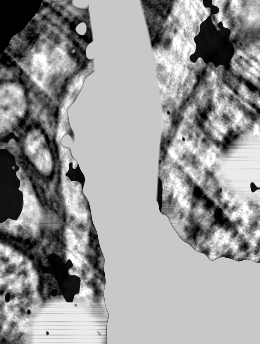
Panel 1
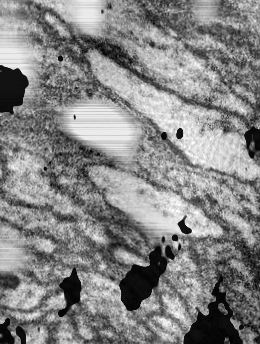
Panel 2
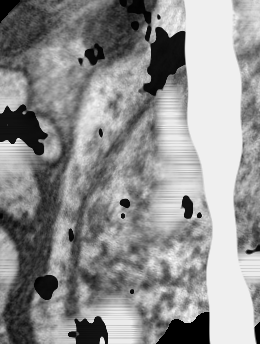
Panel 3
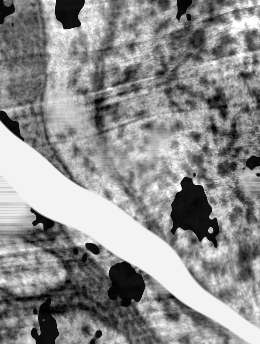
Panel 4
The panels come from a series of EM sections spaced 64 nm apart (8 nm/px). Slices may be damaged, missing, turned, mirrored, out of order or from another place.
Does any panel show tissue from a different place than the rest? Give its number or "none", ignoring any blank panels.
2

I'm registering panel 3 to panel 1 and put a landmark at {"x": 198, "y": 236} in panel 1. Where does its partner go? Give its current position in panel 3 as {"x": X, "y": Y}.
{"x": 150, "y": 247}

